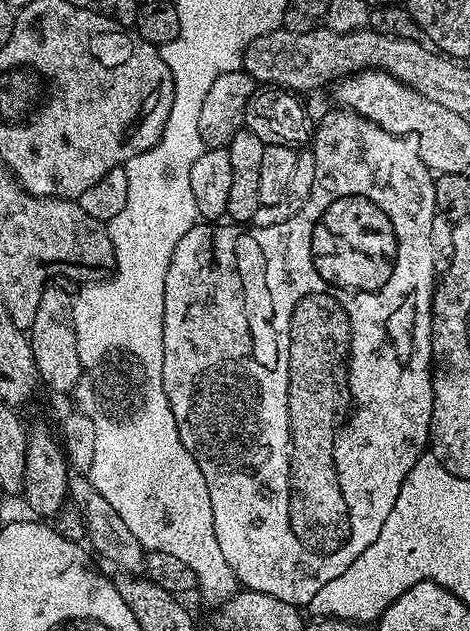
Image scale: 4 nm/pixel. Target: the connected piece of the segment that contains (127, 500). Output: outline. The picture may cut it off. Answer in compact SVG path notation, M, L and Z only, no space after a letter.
M180 32L177 34L177 38L173 38L173 42L164 44L161 48L164 57L171 58L172 56L175 59L171 69L175 93L173 94L173 106L169 110L169 118L165 122L165 130L161 134L159 141L152 148L137 154L133 158L129 158L129 162L123 165L125 178L129 178L129 198L125 202L125 210L121 210L121 214L117 214L117 218L109 221L109 231L113 242L113 250L115 251L115 267L106 278L84 283L80 287L83 289L76 294L75 301L73 296L69 304L71 317L73 318L73 330L77 338L77 354L81 354L81 366L83 367L83 373L75 387L73 399L79 403L76 404L78 411L88 416L89 420L93 422L94 430L96 430L93 462L89 471L92 486L96 488L98 494L101 494L113 506L113 510L121 516L125 525L129 526L133 532L133 537L136 538L143 549L147 552L173 554L173 558L181 558L181 562L185 562L185 566L189 566L195 572L195 577L199 583L198 591L200 593L203 592L204 598L215 600L214 602L222 602L235 595L237 581L229 562L225 562L225 554L221 554L221 546L217 546L217 534L213 530L213 506L209 502L209 486L205 486L205 474L201 474L201 466L197 466L193 454L189 454L189 450L185 450L185 446L181 442L179 431L177 430L177 422L173 418L173 410L169 406L169 398L165 394L165 386L163 385L165 274L169 270L169 262L171 261L173 250L177 250L177 242L181 242L181 238L185 238L185 234L189 234L189 230L194 228L200 219L197 202L193 202L193 190L189 190L189 170L193 170L193 162L197 162L197 158L201 158L201 154L204 151L201 126L199 125L201 122L201 105L209 95L209 89L213 87L212 80L199 80L199 72L183 72L183 67L185 66L199 68L201 65L195 64L195 60L211 60L211 52L207 52L207 56L203 56L203 48L199 48L199 52L191 52L191 48L187 48L187 53L183 54L183 48L179 48L179 40L183 40Z

